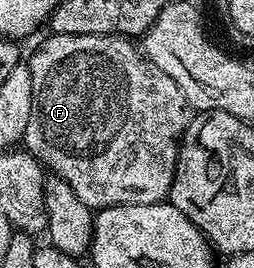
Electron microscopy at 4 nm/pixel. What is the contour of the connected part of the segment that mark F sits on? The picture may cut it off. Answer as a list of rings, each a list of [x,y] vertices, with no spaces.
[[[49,34],[27,60],[33,97],[24,147],[94,210],[120,204],[162,203],[173,185],[181,138],[191,119],[189,103],[175,78],[167,78],[133,44],[132,39],[119,35]]]

